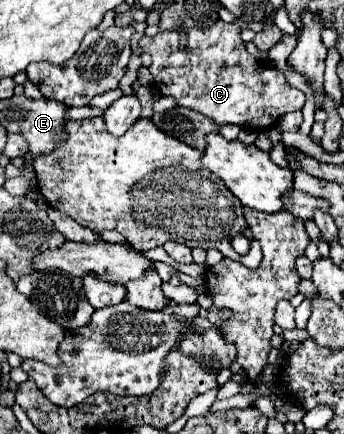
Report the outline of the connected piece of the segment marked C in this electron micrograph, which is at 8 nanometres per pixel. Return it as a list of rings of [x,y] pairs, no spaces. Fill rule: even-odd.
[[[219,19],[211,29],[205,29],[205,31],[191,29],[187,33],[187,43],[183,47],[179,47],[177,31],[161,31],[155,37],[145,35],[139,41],[139,47],[141,51],[147,51],[151,55],[149,71],[153,75],[155,91],[163,97],[173,97],[181,107],[187,107],[211,117],[219,125],[231,123],[243,129],[267,129],[267,127],[273,127],[285,113],[301,111],[307,101],[305,93],[291,87],[281,71],[265,67],[261,61],[255,61],[255,57],[247,53],[239,33],[241,29],[237,25],[225,23]]]

